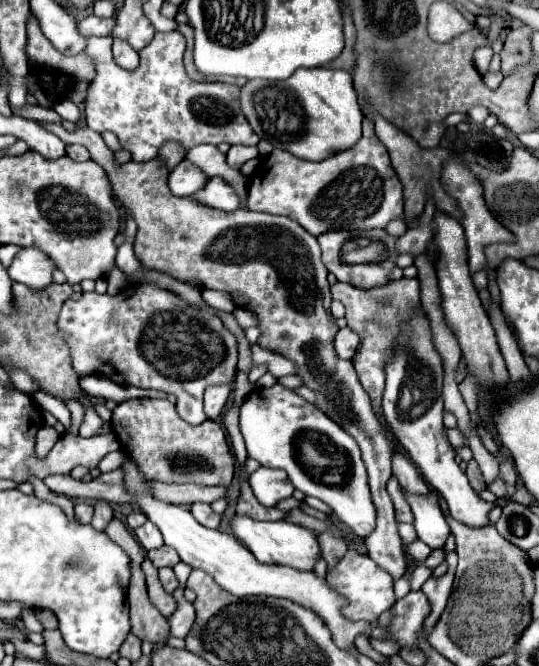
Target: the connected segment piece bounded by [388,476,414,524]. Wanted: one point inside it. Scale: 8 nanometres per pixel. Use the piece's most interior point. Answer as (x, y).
(403, 513)

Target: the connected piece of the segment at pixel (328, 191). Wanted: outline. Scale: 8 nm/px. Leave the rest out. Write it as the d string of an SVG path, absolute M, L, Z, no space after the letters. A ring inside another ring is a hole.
M368 116L362 122L362 138L352 148L326 160L310 162L274 148L272 154L260 162L248 186L248 210L288 216L316 238L330 230L368 232L386 228L390 220L404 214L402 184Z

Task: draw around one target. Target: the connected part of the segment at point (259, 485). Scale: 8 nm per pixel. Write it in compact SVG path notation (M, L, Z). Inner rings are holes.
M258 468L256 472L252 472L250 486L258 502L268 508L276 506L284 498L290 498L294 492L294 486L288 482L284 470L270 470L270 468Z

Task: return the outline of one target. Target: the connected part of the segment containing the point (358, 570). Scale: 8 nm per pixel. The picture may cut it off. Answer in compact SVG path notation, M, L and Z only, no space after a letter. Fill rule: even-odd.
M356 550L354 556L344 556L332 570L328 570L326 582L328 586L332 586L332 590L336 590L340 596L348 600L348 604L342 608L342 616L348 620L366 620L370 624L376 624L378 616L396 602L392 590L392 576L386 570L382 570L372 558L358 554Z

